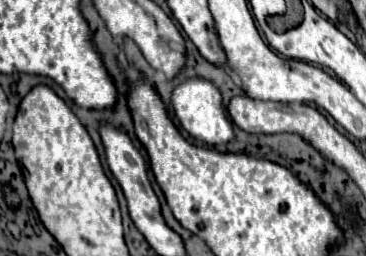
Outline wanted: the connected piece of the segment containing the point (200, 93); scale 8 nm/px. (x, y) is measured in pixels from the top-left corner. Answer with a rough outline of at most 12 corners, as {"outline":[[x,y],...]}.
{"outline":[[205,79],[173,91],[175,117],[211,147],[235,137],[221,93]]}

